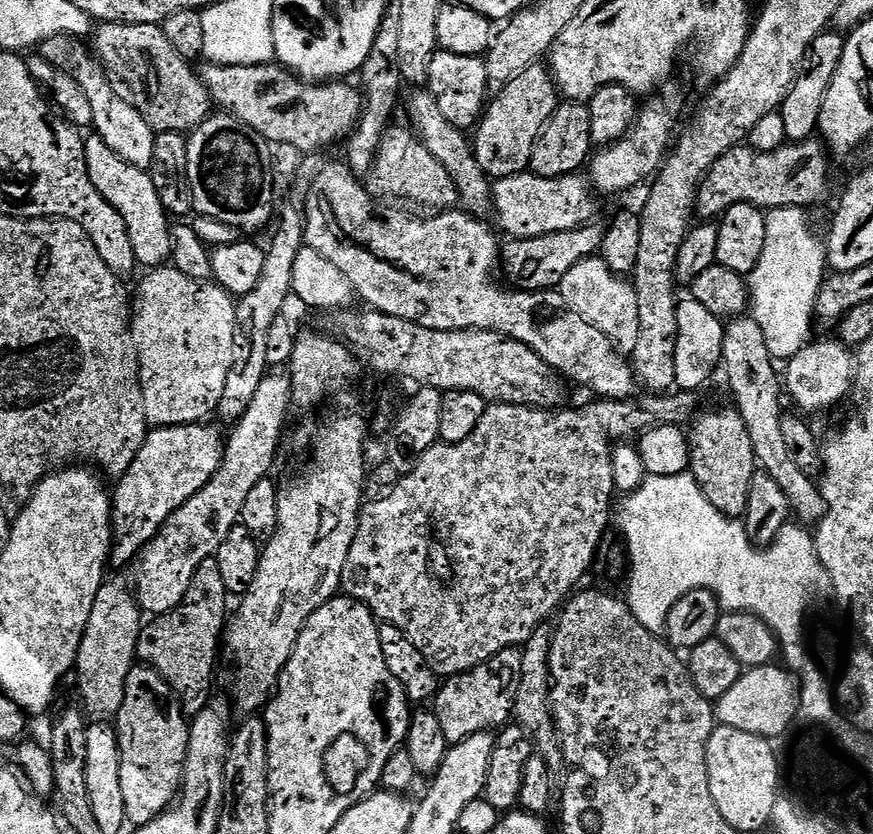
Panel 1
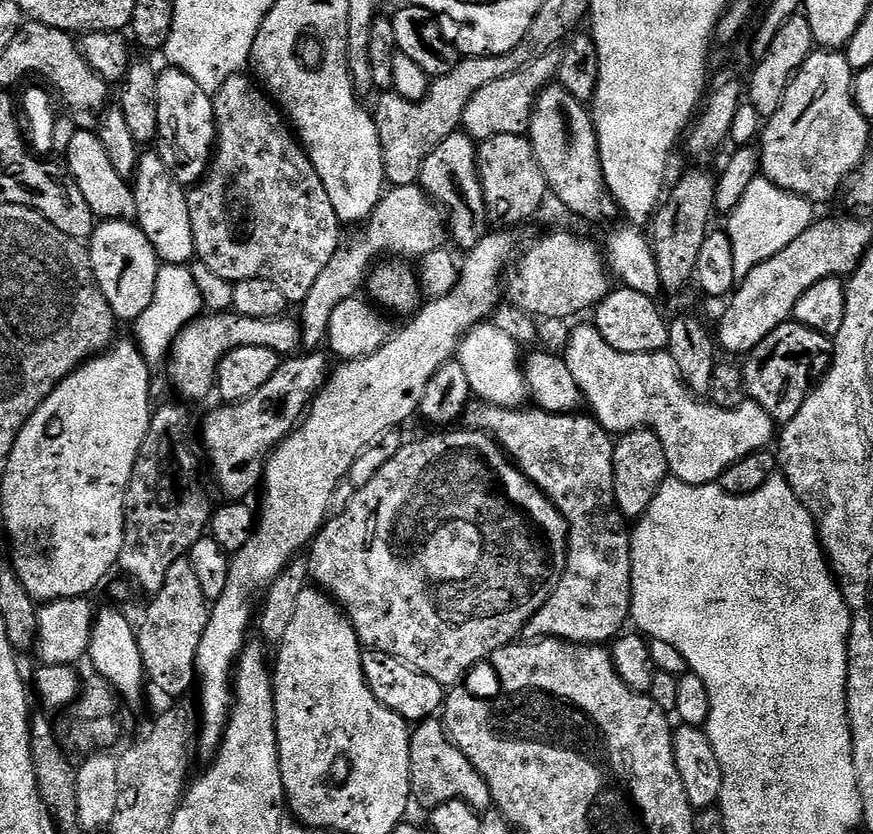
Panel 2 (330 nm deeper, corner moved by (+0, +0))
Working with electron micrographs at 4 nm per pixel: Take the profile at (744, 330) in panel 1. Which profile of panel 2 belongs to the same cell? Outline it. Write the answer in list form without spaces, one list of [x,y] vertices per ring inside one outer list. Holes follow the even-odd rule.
[[[558,84],[547,86],[536,100],[528,137],[547,180],[549,193],[566,209],[590,222],[606,222],[619,215],[619,205],[605,186],[596,128],[589,109],[581,101],[567,94]]]

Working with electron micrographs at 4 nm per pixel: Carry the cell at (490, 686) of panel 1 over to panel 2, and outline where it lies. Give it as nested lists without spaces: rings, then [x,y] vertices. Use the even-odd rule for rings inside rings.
[[[429,718],[415,725],[412,733],[412,794],[415,803],[425,810],[442,806],[446,802],[464,800],[483,814],[493,807],[487,782],[476,767],[466,758],[457,744],[451,743],[445,729],[435,719]]]

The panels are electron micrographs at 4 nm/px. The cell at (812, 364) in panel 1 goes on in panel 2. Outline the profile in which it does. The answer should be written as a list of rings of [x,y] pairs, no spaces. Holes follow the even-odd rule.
[[[591,323],[580,324],[568,336],[568,349],[562,352],[574,382],[578,382],[583,399],[589,404],[591,415],[609,434],[632,432],[635,428],[649,428],[662,442],[666,450],[669,473],[687,484],[715,484],[722,473],[734,462],[755,452],[765,451],[773,443],[778,425],[760,404],[745,399],[740,408],[719,408],[705,402],[692,392],[680,379],[678,366],[667,351],[656,353],[620,353],[603,340],[602,334]]]

